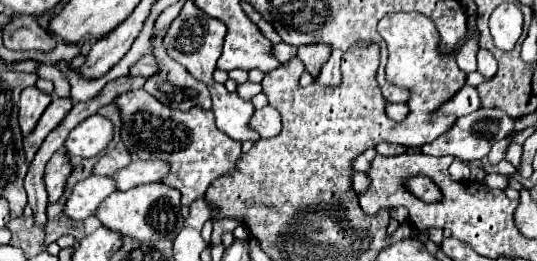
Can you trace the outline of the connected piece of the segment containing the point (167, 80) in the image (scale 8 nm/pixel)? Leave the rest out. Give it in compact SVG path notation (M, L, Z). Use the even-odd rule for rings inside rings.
M165 28L157 34L153 34L153 56L157 60L159 70L147 78L145 90L155 96L159 102L179 108L179 110L191 110L193 106L199 106L201 110L211 108L211 94L205 84L195 80L181 64L171 60L163 46Z

